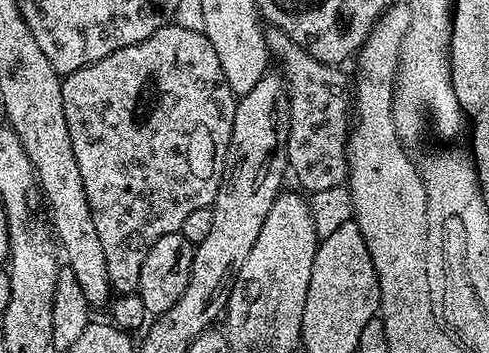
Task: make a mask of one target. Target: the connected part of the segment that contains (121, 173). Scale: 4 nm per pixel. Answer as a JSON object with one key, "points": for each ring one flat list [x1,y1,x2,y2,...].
{"points":[[164,25,145,41,129,45,125,49,117,49,109,53,109,57,88,67,77,69,73,74,66,76,62,84,69,141,73,141,73,157,77,157,77,169,81,169,81,185,85,185,85,197,89,201,93,226,97,228,97,238,101,240,101,250,105,253,105,266,109,269,112,292,119,295,134,295,139,290,141,265,145,262,145,253,149,253,149,249,153,249,153,245,157,245,161,237,182,232,185,217,189,217,189,213,194,213,196,209,202,207,210,207,215,202,222,180,230,134,233,132,237,97,229,89,225,73,221,73,221,61,217,61,217,53,213,53,213,45,209,45,207,36,202,31,185,29,178,25]]}

